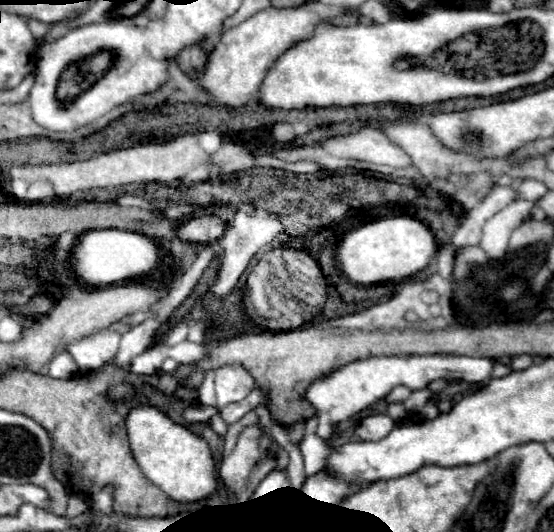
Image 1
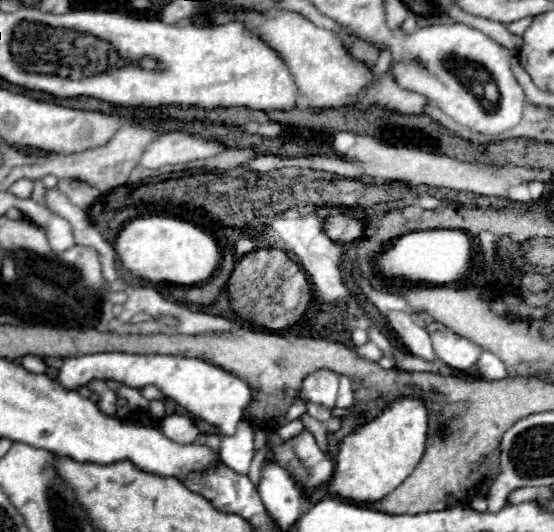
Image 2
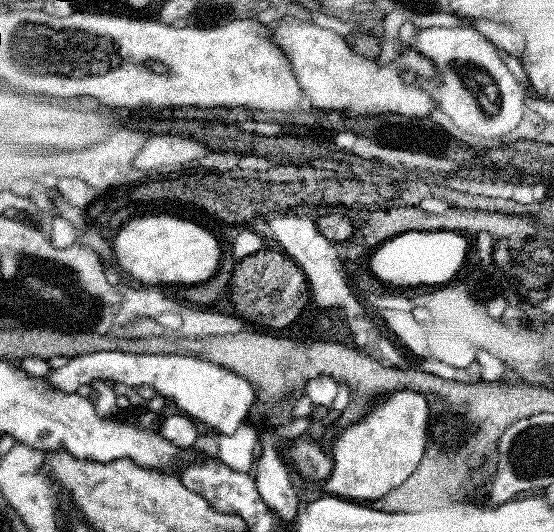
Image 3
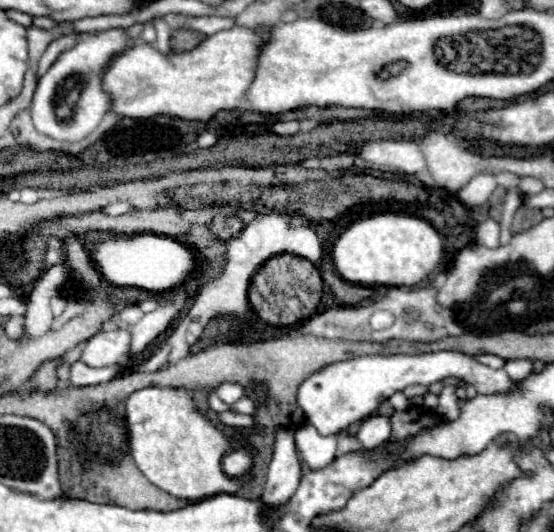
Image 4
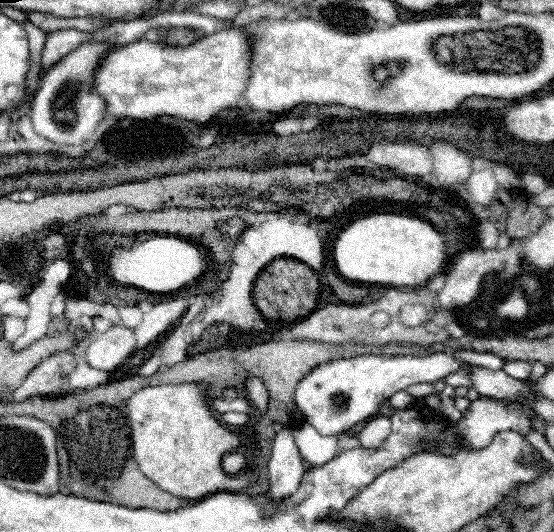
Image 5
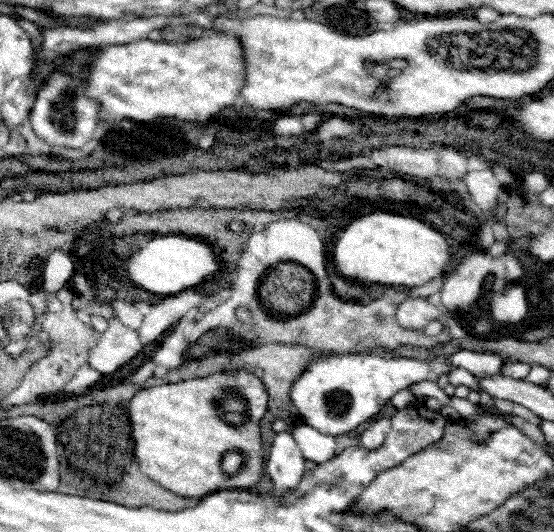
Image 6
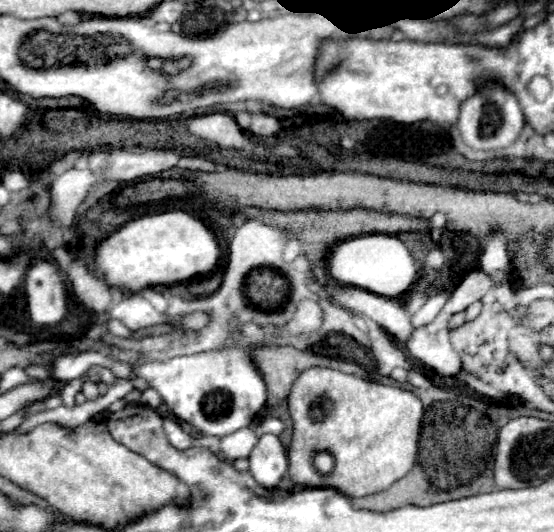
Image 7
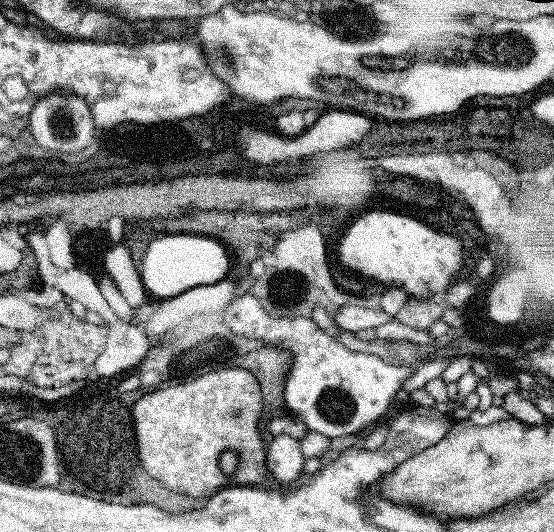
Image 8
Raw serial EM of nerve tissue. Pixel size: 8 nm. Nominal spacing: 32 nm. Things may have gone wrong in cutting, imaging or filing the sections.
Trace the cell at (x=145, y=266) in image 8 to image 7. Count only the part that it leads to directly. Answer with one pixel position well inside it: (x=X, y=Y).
(x=382, y=264)

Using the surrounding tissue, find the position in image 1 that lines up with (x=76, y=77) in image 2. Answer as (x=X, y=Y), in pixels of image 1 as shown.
(x=477, y=77)

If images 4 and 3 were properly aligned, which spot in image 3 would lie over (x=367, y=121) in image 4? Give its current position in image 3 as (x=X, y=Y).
(x=186, y=121)

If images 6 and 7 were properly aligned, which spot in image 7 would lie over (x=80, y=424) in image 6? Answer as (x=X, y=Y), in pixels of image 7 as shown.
(x=473, y=424)

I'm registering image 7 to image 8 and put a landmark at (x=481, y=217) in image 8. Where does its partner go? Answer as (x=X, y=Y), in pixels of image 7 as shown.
(x=72, y=217)

